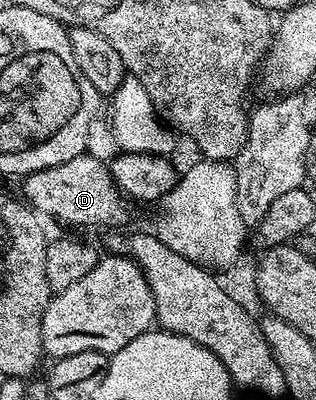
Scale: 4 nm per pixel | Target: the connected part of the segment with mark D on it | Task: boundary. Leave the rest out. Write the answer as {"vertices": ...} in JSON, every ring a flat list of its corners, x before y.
{"vertices":[[87,152,59,166,23,177,21,197,43,217,50,216,72,226,116,226,126,218,125,197,115,187,109,165]]}

